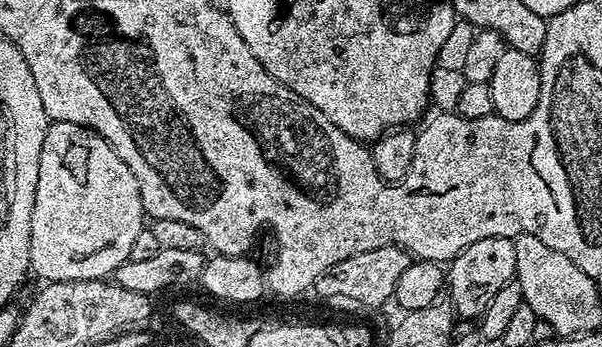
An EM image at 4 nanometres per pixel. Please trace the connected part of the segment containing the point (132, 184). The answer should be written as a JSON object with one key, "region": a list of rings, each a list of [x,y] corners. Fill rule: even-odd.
{"region":[[[51,122],[45,132],[45,144],[41,144],[41,164],[39,165],[39,171],[37,172],[37,192],[35,193],[35,199],[33,200],[33,220],[31,221],[31,235],[29,236],[29,260],[31,261],[30,273],[36,274],[37,277],[43,278],[44,283],[48,282],[80,282],[81,280],[97,280],[98,278],[107,280],[114,275],[115,270],[120,265],[128,261],[131,256],[131,249],[133,248],[133,240],[137,240],[137,232],[141,232],[145,228],[145,215],[143,213],[143,201],[141,200],[141,192],[139,191],[139,182],[133,176],[133,172],[129,168],[129,164],[125,164],[125,160],[121,160],[121,156],[117,156],[115,149],[106,142],[105,139],[96,132],[91,130],[87,126],[81,124],[69,124],[68,122]]]}

